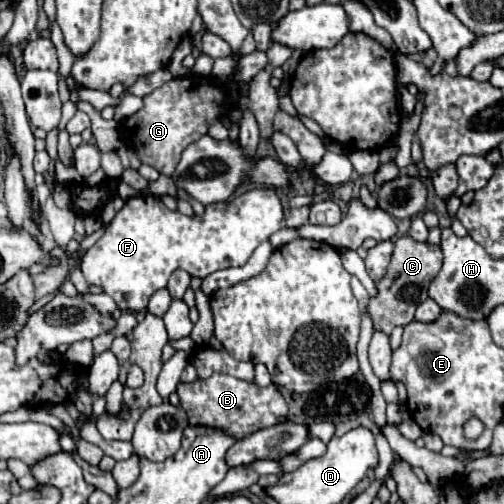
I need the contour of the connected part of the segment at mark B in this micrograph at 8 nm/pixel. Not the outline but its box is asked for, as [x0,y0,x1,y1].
[177,372,289,438]

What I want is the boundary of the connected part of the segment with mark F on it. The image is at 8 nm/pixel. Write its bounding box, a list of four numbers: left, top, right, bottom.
[81,188,283,312]

